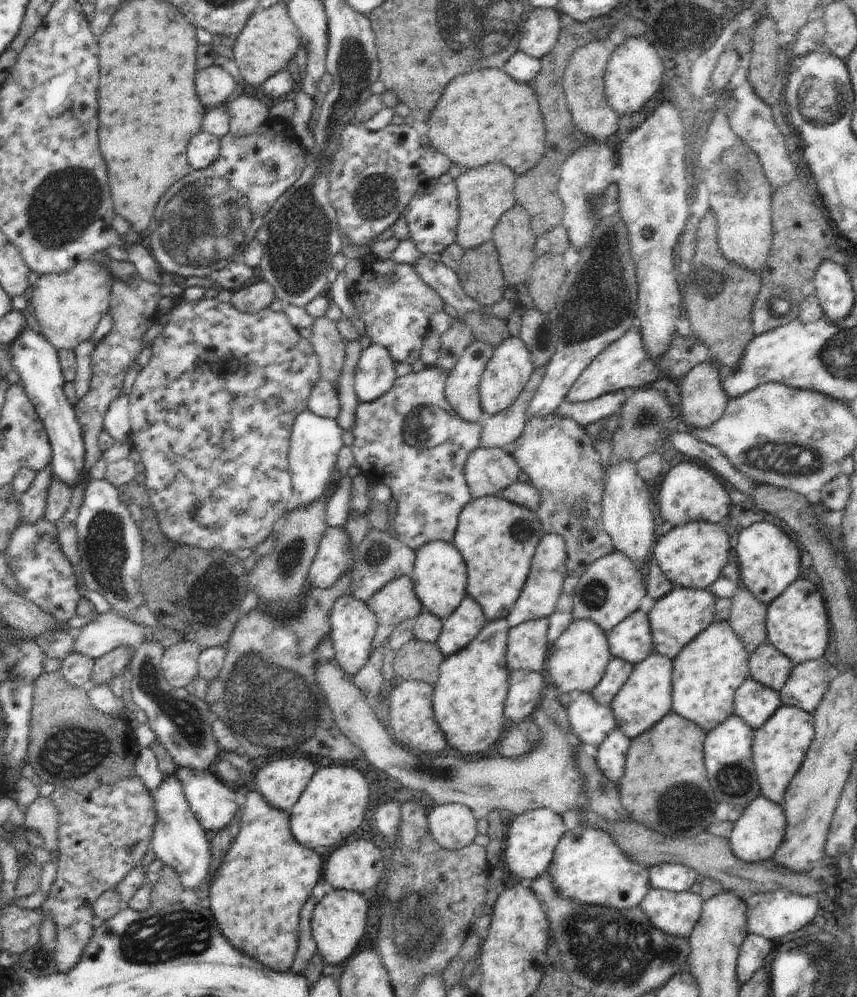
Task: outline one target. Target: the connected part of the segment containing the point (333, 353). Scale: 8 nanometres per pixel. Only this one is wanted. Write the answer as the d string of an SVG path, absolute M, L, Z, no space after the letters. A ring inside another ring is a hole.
M326 316L316 318L310 328L312 336L309 342L312 344L314 353L319 357L321 378L335 384L345 362L346 345L343 337L338 331L336 322Z

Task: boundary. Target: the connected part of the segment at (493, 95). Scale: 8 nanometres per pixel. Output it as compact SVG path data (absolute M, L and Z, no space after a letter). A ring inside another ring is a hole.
M487 67L456 76L442 92L426 123L430 127L428 137L432 146L446 154L452 163L465 166L467 170L502 162L518 176L529 172L546 153L547 133L536 90L530 83L516 81L500 68Z

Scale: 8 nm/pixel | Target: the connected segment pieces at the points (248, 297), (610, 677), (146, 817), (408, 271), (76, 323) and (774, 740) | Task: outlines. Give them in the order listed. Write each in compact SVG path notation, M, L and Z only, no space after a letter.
M264 280L240 288L233 294L230 302L232 302L232 306L238 308L238 312L252 314L269 308L274 299L275 293L272 284Z
M613 658L608 664L606 673L601 682L596 684L596 688L592 690L590 696L598 702L598 704L606 704L610 706L614 701L614 696L618 695L620 688L626 683L633 672L634 665L625 662L620 658Z
M138 776L127 777L112 785L100 786L91 794L80 795L65 787L56 787L50 795L53 804L60 812L59 861L56 880L48 892L41 909L48 912L57 924L57 940L55 941L55 962L58 973L71 972L83 956L85 947L93 936L95 928L90 923L95 915L92 904L108 890L117 885L137 866L142 864L146 853L150 850L156 812L152 795L144 787Z
M395 263L394 272L376 274L365 270L360 282L350 286L351 300L356 314L364 322L364 339L368 344L378 344L388 350L395 363L413 365L421 359L424 338L430 332L431 319L443 312L442 298L416 273L409 263Z
M88 259L76 264L70 272L42 274L33 285L32 306L43 336L57 350L74 351L82 342L90 340L100 320L110 311L112 278L108 266Z
M780 704L770 719L754 731L751 752L761 796L775 804L783 802L784 792L804 761L814 736L813 714L786 704Z

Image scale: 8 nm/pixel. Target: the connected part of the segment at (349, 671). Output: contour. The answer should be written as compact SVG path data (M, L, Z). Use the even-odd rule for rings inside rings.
M343 595L336 600L332 608L330 623L329 637L332 640L335 661L347 676L354 677L373 654L371 643L377 630L376 616L368 609L366 603L354 599L351 595Z

